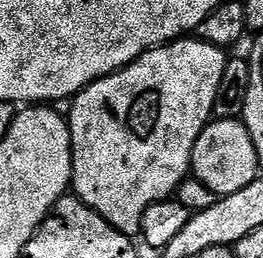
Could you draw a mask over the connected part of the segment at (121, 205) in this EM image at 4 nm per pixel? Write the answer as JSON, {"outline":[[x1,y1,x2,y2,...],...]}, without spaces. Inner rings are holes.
{"outline":[[180,38,165,44,160,44,157,48,151,48,148,52,144,52,139,59,134,60,131,64,128,64,126,68,121,69,119,72,115,72,112,76,106,76,100,80,94,80,88,88,84,88,83,91,80,92,78,96,74,97,69,104,69,107,71,107,71,116,69,115,69,127,71,129,71,183,73,185,74,195,78,196,83,203,88,204,90,208,95,209,95,212,101,218,108,220,119,232,124,232,125,235,132,238,138,237,143,231,145,210,149,210,149,206,153,206,158,202,158,200,166,200,174,197,176,193,178,193,179,183,182,182,182,180,188,179,189,173,192,171,191,155,193,154,193,146,197,142,199,135,202,134,204,128,206,128,213,119,215,103,217,102,217,86,221,86,221,74,225,74,225,66,227,65,228,59,228,53,224,51,224,49,213,46,209,42,205,42,204,40,200,40,198,38]]}

